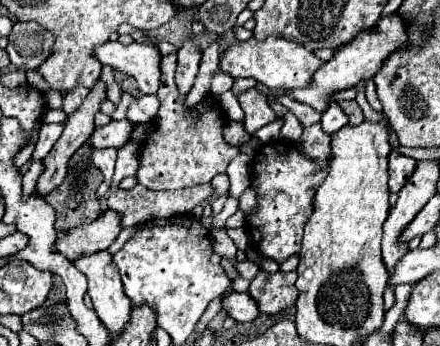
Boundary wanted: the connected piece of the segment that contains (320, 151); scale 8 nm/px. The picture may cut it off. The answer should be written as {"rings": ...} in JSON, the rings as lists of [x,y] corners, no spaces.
{"rings":[[[314,123],[310,127],[304,129],[302,137],[300,137],[300,149],[316,159],[316,161],[322,161],[320,167],[324,167],[324,163],[328,161],[328,155],[330,155],[330,135],[324,135],[324,131],[320,131],[320,123]]]}

